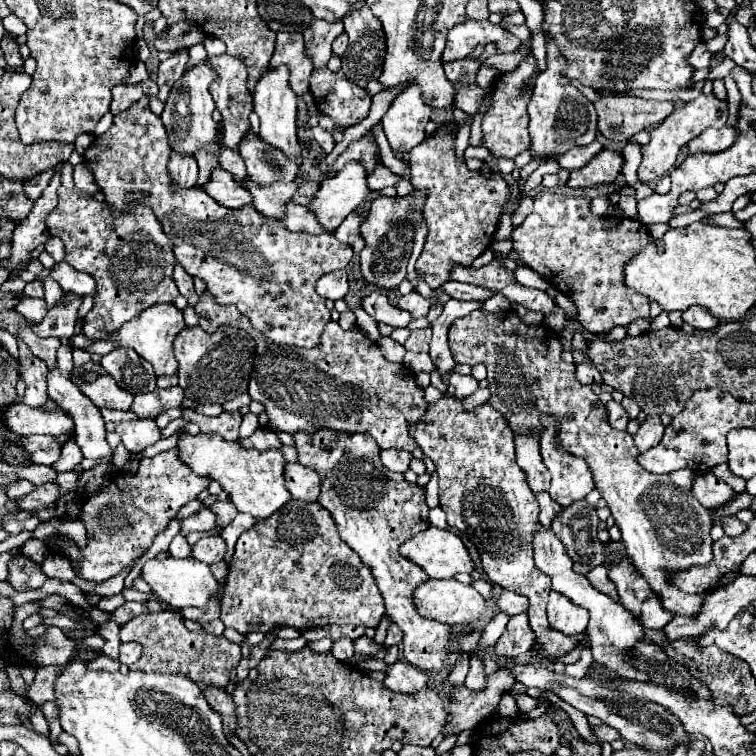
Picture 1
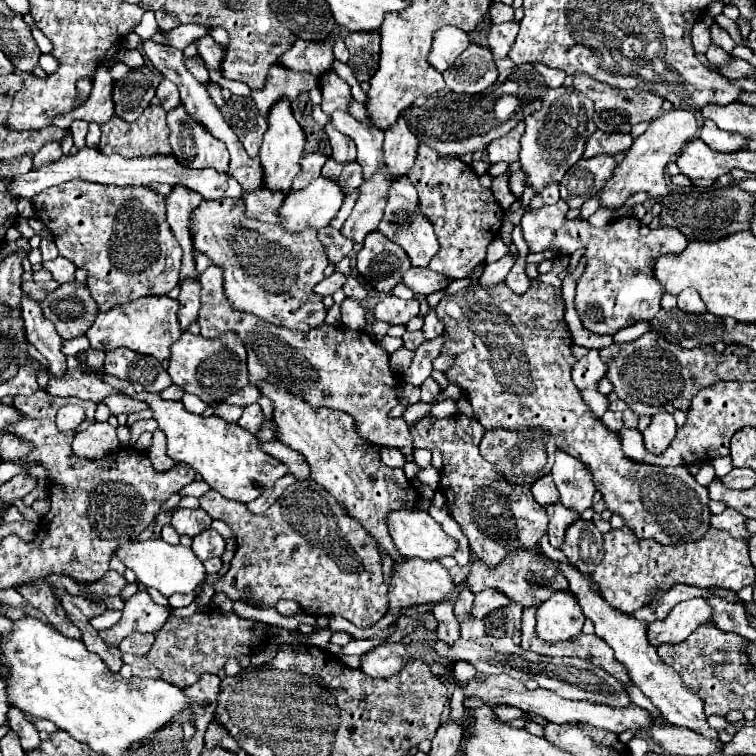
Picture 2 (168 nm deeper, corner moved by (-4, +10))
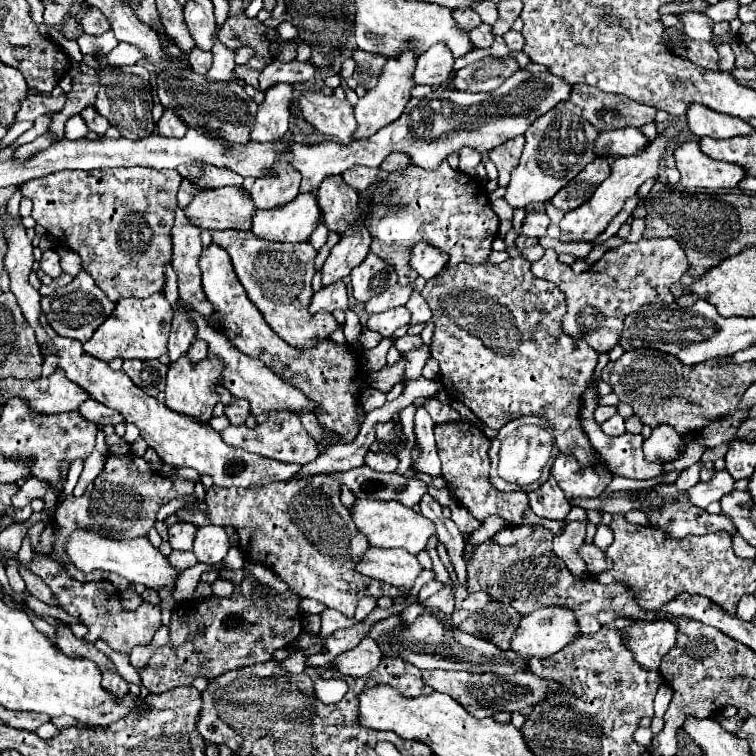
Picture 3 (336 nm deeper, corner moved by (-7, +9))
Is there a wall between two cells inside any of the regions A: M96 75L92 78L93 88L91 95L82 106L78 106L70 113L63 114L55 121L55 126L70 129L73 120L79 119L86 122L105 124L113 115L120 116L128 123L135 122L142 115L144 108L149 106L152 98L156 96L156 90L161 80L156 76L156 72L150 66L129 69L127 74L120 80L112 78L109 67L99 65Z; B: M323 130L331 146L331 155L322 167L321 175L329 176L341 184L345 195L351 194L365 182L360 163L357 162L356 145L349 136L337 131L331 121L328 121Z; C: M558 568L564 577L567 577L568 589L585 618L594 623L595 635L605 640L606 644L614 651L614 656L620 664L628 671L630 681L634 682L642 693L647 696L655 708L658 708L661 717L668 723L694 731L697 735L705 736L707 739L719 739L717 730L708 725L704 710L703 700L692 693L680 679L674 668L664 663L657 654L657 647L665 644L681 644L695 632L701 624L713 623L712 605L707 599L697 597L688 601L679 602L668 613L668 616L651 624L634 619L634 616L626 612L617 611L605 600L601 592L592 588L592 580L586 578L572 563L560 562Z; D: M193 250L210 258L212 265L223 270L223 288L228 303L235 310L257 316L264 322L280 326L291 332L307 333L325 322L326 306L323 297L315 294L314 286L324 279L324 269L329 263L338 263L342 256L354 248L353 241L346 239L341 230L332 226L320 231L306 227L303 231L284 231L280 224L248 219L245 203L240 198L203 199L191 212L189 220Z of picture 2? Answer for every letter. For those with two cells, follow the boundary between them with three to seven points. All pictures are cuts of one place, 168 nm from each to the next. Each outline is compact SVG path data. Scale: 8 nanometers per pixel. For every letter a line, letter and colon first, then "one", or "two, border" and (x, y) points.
A: two, border (115, 80), (112, 87), (112, 103), (115, 114)
B: two, border (330, 155), (339, 162), (356, 159)
C: two, border (647, 624), (647, 640), (656, 647)
D: two, border (319, 231), (318, 238), (323, 243), (330, 261)

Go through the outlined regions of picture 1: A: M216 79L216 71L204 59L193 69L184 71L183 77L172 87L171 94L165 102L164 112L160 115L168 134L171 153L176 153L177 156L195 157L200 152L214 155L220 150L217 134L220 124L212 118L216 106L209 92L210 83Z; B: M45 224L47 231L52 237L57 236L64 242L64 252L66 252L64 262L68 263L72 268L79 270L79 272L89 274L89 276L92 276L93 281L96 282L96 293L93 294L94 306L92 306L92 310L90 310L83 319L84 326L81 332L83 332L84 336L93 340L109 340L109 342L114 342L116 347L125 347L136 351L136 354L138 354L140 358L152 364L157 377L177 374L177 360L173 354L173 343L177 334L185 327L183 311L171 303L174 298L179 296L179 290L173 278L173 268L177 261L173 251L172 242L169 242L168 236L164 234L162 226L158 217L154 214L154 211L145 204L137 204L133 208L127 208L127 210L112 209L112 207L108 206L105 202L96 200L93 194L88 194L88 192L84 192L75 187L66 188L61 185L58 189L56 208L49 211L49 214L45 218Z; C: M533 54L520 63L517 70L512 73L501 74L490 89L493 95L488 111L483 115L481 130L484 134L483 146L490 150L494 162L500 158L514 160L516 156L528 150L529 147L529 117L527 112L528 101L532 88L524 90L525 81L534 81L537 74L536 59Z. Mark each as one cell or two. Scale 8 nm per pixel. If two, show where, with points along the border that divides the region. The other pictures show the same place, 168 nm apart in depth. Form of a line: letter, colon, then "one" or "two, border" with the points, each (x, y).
A: one
B: two, border (170, 303), (150, 305), (137, 316), (125, 321), (117, 329), (108, 333), (103, 339)
C: one

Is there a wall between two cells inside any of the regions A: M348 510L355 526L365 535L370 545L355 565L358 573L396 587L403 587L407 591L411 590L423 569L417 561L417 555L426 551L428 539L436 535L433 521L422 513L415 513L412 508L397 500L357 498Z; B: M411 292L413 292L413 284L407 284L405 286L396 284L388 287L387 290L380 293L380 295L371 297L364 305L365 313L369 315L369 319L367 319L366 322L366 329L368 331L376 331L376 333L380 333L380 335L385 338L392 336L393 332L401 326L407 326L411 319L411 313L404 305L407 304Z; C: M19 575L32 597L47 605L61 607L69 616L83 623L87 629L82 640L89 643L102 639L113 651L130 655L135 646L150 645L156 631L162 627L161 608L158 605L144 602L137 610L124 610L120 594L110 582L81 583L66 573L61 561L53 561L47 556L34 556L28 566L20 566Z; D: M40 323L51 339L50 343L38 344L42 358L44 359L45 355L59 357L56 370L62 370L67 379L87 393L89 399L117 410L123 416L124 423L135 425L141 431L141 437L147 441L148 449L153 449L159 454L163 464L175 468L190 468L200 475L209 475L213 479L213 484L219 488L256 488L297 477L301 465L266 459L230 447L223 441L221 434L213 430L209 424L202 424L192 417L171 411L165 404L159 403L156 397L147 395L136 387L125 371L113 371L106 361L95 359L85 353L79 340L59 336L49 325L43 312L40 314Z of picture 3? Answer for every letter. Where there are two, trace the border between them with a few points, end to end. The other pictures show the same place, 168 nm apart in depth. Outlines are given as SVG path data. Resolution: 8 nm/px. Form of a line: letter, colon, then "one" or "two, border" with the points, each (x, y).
A: two, border (370, 546), (405, 548), (416, 556)
B: two, border (403, 306), (388, 308), (369, 316)
C: two, border (27, 568), (44, 582), (51, 591), (55, 604)
D: one

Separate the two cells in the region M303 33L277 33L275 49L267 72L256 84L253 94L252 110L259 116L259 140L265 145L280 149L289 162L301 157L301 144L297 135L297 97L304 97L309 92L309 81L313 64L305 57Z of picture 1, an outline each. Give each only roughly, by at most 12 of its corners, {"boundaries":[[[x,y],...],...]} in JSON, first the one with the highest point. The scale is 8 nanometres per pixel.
{"boundaries":[[[277,33],[268,69],[285,66],[296,97],[309,92],[313,64],[303,33]],[[285,66],[264,72],[252,110],[259,140],[301,157],[297,97]]]}

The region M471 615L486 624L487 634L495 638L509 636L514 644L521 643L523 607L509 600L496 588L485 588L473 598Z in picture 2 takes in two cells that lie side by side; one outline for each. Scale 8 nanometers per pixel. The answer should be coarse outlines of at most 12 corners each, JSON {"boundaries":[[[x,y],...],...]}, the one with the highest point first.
{"boundaries":[[[496,588],[474,595],[470,613],[483,620],[511,600]],[[511,601],[485,616],[487,634],[521,643],[523,607]]]}

